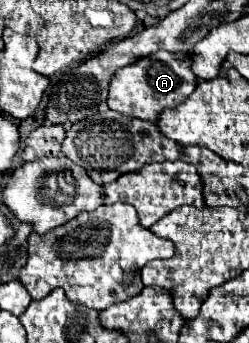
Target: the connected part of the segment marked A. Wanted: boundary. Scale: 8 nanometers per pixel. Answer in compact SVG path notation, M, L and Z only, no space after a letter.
M158 50L122 70L116 70L116 74L110 80L110 92L106 102L110 110L154 122L160 110L174 108L176 104L184 102L194 92L194 88L196 88L196 78L190 70L190 58L186 58L186 54L182 52Z

